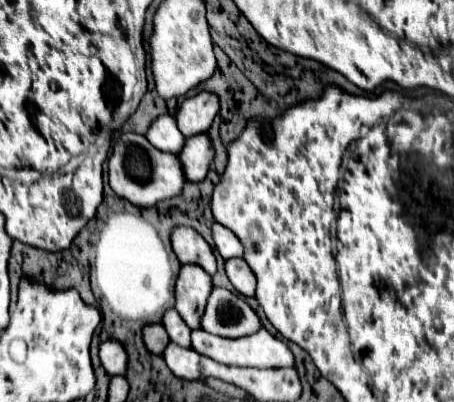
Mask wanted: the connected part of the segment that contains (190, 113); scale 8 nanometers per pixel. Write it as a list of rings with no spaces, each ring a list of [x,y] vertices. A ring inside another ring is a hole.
[[[204,90],[192,98],[186,98],[176,114],[180,132],[186,138],[206,132],[212,126],[218,112],[220,112],[220,98],[216,98],[216,94],[208,94]]]

